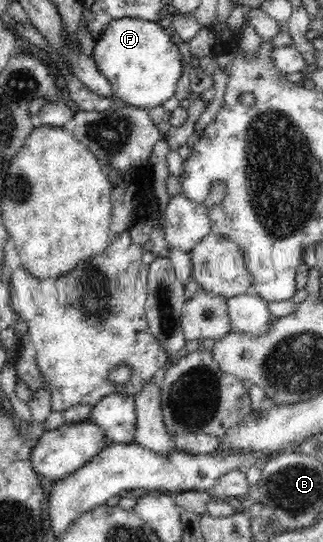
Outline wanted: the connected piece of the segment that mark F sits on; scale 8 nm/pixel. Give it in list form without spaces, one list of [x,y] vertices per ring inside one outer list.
[[[118,18],[110,21],[94,42],[95,64],[107,77],[119,102],[150,110],[175,95],[178,78],[184,71],[182,57],[174,34],[160,22]]]

